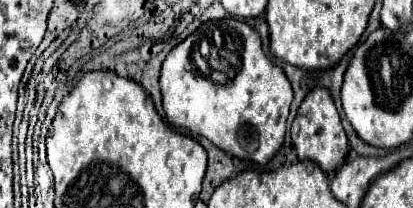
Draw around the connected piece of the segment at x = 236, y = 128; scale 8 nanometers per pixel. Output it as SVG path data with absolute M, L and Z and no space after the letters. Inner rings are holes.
M218 19L200 25L180 45L176 45L162 63L160 87L164 111L174 127L190 129L238 159L252 159L266 165L282 147L286 133L286 117L292 103L292 87L284 71L270 63L262 51L260 35L238 19Z

